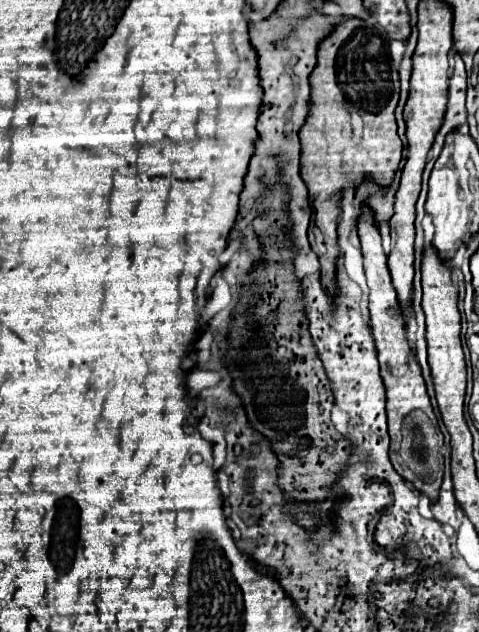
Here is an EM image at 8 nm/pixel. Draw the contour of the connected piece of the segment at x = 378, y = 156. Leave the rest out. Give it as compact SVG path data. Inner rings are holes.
M344 18L320 42L316 66L310 74L308 118L298 132L300 138L300 176L308 188L314 210L312 224L320 234L308 234L310 246L322 266L322 282L332 290L334 262L338 250L338 198L350 184L356 186L362 176L372 176L380 184L390 184L400 156L402 142L396 134L394 110L398 102L400 80L394 62L390 62L388 38L380 26L368 26L360 18Z

